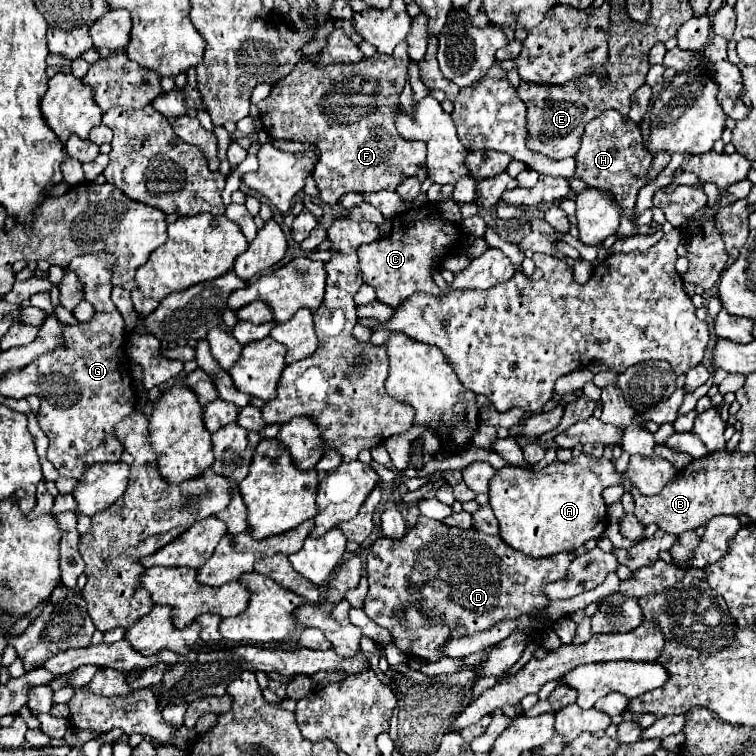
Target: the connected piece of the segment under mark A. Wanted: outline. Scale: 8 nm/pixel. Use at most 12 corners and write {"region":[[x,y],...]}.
{"region":[[581,453],[489,481],[501,539],[531,557],[607,529],[609,459]]}

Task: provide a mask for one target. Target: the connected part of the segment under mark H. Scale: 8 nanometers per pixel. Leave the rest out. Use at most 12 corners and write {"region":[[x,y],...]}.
{"region":[[607,109],[585,125],[575,177],[625,211],[653,163],[639,125]]}

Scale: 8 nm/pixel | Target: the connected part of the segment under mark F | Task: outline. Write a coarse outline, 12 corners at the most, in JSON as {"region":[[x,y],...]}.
{"region":[[405,41],[353,67],[301,63],[257,103],[317,147],[323,203],[425,181],[395,129]]}

